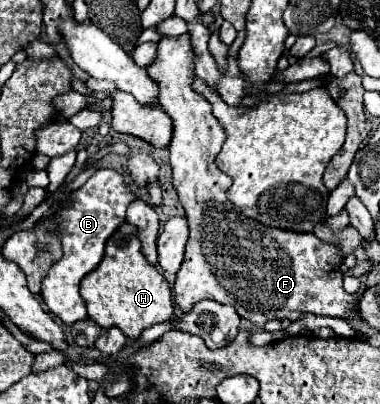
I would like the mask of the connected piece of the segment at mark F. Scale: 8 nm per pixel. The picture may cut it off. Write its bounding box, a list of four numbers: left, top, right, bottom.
[147,33,359,327]

